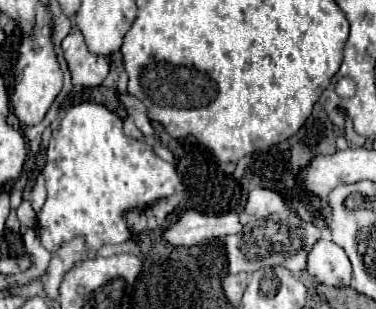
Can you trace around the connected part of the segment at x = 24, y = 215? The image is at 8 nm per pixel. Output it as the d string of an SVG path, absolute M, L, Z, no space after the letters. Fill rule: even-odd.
M28 198L22 200L22 204L18 206L16 212L18 212L18 220L20 220L24 226L30 226L30 228L36 226L36 214L34 214L34 210L32 210Z

